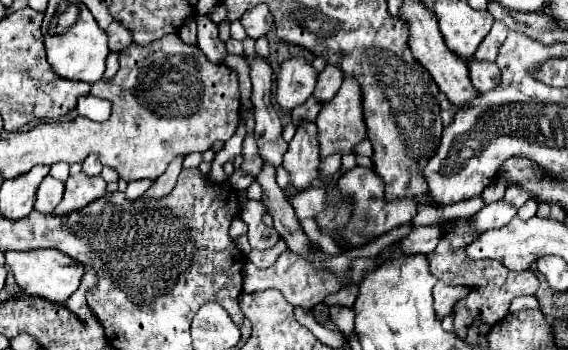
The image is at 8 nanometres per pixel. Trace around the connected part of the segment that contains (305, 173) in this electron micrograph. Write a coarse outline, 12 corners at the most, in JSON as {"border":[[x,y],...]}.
{"border":[[304,121],[284,155],[298,191],[318,177],[316,123]]}

